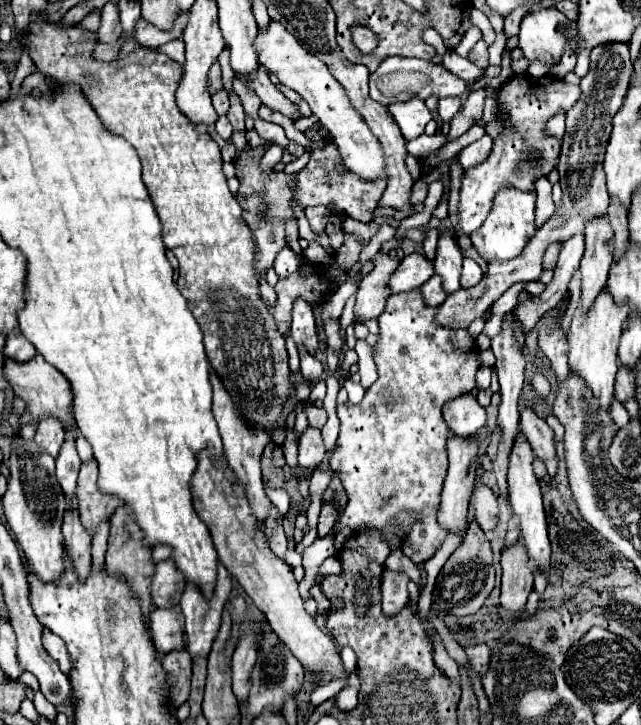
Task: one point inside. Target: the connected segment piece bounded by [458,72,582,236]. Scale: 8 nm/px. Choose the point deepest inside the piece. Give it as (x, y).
(525, 152)

